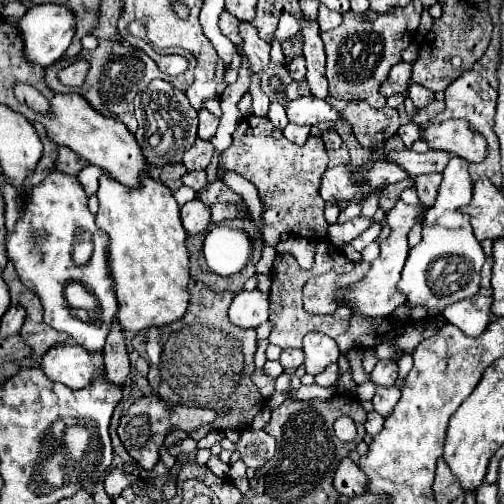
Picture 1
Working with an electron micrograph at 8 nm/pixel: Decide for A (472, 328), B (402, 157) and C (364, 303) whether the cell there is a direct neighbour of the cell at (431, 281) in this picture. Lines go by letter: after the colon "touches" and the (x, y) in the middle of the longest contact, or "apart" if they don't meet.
A: touches (458, 301)
B: touches (446, 164)
C: touches (401, 275)

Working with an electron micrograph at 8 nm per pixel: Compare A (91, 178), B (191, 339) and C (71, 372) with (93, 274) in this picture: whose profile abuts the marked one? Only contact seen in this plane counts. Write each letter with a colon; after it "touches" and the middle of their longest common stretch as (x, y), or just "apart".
A: touches (82, 186)
B: apart
C: touches (85, 348)

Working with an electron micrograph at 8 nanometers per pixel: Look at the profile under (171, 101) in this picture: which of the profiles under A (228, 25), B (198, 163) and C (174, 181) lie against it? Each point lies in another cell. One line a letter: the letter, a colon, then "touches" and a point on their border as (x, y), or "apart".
A: apart
B: touches (188, 149)
C: touches (168, 163)

